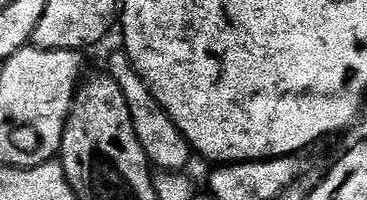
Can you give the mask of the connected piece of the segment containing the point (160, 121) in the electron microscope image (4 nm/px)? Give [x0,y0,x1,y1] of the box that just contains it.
[108,50,191,173]

